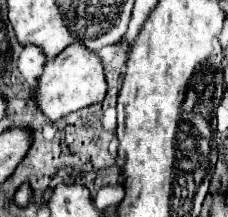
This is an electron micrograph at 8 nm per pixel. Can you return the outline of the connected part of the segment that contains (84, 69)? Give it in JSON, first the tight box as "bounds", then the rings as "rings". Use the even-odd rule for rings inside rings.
{"bounds":[36,42,108,120],"rings":[[[76,42],[76,44],[70,44],[64,52],[60,52],[60,56],[56,56],[46,64],[44,74],[40,76],[36,86],[36,100],[46,118],[60,120],[70,112],[102,102],[106,96],[106,90],[108,90],[108,84],[106,84],[100,56],[96,52],[90,52],[84,44]]]}

